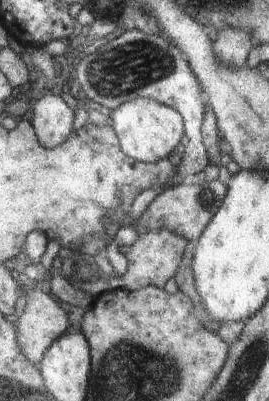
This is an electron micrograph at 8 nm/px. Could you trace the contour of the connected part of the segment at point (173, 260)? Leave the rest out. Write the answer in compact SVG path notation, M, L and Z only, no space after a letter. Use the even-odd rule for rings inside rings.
M166 228L136 232L136 239L133 244L119 246L118 248L128 260L128 270L124 276L108 278L110 289L138 290L138 288L146 286L164 287L168 280L175 277L187 245L188 240L186 238L178 236L178 234L170 232Z

